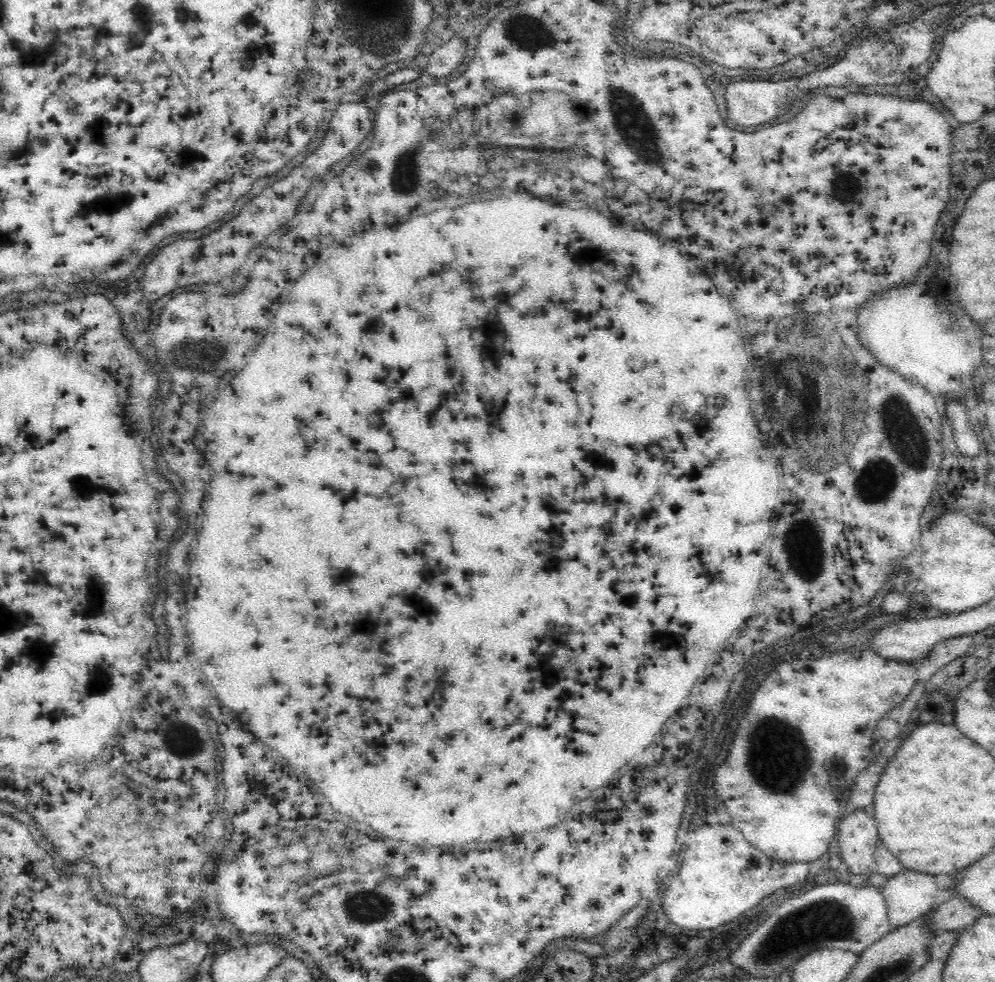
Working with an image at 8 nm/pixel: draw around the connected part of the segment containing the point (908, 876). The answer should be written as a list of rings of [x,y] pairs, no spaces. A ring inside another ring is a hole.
[[[904,868],[880,887],[891,932],[926,915],[934,906],[938,886],[933,874]]]

